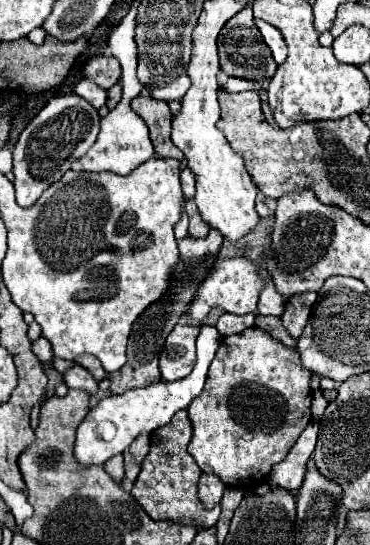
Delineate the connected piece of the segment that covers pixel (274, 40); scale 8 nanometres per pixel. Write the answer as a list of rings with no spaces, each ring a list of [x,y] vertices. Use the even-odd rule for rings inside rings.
[[[255,20],[255,24],[257,24],[257,28],[261,30],[261,34],[263,34],[267,46],[269,46],[273,58],[275,58],[275,62],[277,62],[277,64],[283,64],[285,58],[287,58],[287,46],[285,46],[285,42],[283,42],[281,32],[279,32],[275,26],[271,26],[269,22],[263,22],[263,20]]]

